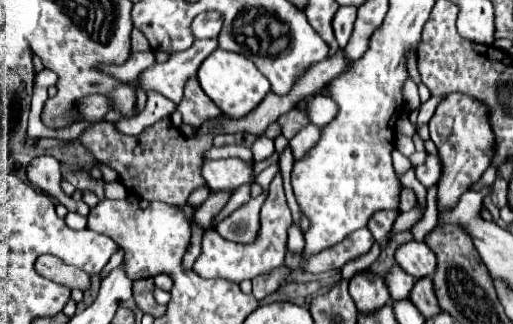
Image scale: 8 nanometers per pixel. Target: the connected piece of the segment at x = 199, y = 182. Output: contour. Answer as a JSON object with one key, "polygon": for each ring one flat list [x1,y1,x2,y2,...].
{"polygon":[[340,49,336,55,326,57,324,61,310,65,294,81,290,93,276,95,274,91,270,91,264,97,264,101,258,107,254,107,254,111,250,111,248,115,244,115,240,119,232,119,232,117,226,117,226,115,208,119,206,123,202,123,202,127,196,131,194,137,184,137,180,133,180,129,176,129,172,125,172,119,164,117,162,121,158,121,152,127,144,129,136,137,120,133,112,121,100,121,100,123,94,123,88,129,84,129,82,135,78,137,78,141,100,163,110,165,118,173,118,181,126,187,126,191,130,195,136,195,136,197,140,197,144,201,164,201,168,205,182,207,188,201,188,197,190,197,190,193,194,189,206,185,206,181,202,177,202,167,206,163,206,151,212,147,212,141,214,141,216,135,224,135,224,133,254,133,254,135,262,135,268,129,270,123,274,123,280,115,292,111,294,107,298,107,300,101,306,101,308,97,316,95,316,91,320,91,334,75,344,71,348,63,350,63,350,59,346,57,344,49]]}

